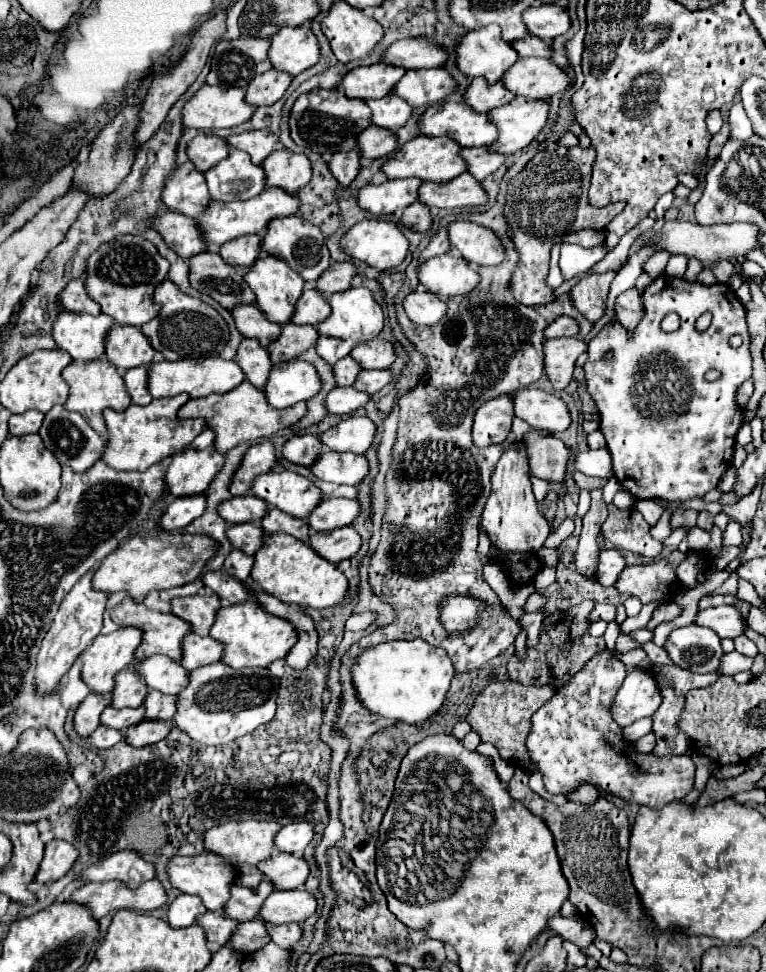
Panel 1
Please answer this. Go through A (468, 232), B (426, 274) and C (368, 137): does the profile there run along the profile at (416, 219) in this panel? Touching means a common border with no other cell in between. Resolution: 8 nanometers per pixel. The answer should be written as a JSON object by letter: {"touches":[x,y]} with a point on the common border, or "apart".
{"A":"apart","B":"apart","C":"apart"}

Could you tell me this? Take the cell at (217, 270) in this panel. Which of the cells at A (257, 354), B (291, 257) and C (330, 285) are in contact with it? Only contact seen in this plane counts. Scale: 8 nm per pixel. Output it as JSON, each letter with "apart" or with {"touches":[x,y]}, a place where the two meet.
{"A":"apart","B":"apart","C":"apart"}

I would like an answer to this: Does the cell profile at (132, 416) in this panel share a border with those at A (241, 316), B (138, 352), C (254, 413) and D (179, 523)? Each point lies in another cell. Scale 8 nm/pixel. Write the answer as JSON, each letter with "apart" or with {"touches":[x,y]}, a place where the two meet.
{"A":"apart","B":"apart","C":{"touches":[190,417]},"D":"apart"}

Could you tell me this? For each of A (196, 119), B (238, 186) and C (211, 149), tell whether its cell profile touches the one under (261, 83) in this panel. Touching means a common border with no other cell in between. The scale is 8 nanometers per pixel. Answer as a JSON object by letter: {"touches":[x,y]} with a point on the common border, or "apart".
{"A":{"touches":[246,100]},"B":"apart","C":"apart"}

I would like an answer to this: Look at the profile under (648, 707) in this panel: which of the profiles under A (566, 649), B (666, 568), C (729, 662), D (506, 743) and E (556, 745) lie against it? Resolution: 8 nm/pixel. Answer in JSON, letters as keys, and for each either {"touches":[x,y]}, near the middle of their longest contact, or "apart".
{"A":"apart","B":"apart","C":"apart","D":"apart","E":{"touches":[613,703]}}

